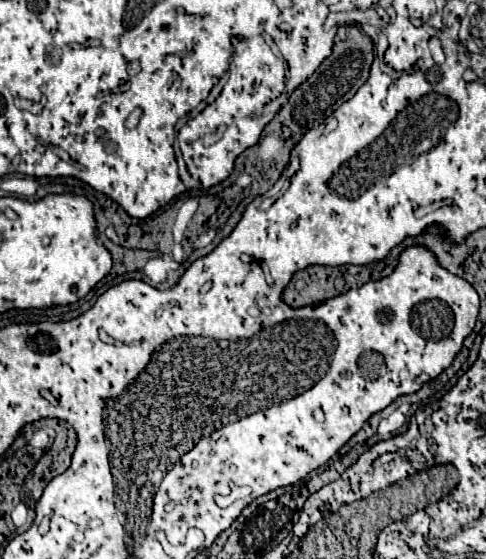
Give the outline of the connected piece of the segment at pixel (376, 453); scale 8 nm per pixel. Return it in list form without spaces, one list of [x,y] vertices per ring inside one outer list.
[[[405,434],[379,442],[367,452],[363,452],[361,458],[349,468],[349,470],[361,470],[361,498],[381,490],[383,486],[391,486],[391,482],[399,482],[399,478],[403,478],[405,454],[399,454],[395,458],[391,454],[391,448],[403,448],[403,444]]]

